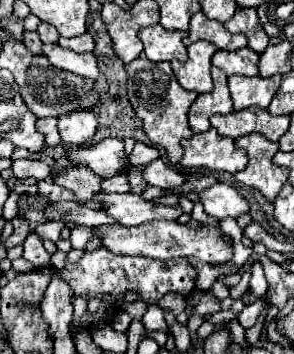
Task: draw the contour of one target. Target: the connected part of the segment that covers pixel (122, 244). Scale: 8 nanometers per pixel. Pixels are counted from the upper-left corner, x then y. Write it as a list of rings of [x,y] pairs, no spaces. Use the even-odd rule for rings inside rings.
[[[149,221],[137,227],[125,227],[125,225],[103,225],[97,229],[89,229],[85,225],[79,225],[71,231],[71,245],[73,249],[83,249],[87,241],[93,235],[101,235],[103,247],[111,249],[119,255],[141,255],[151,259],[175,259],[175,257],[195,257],[213,265],[227,263],[233,257],[233,245],[225,239],[225,233],[219,229],[219,225],[213,227],[199,227],[191,229],[187,225],[181,225],[177,221]]]

